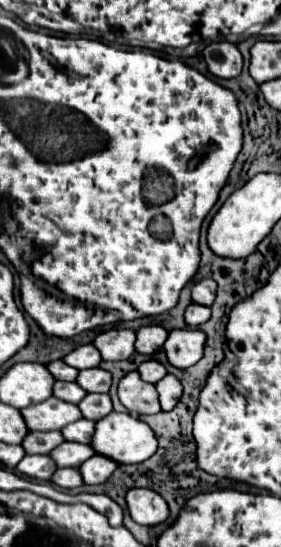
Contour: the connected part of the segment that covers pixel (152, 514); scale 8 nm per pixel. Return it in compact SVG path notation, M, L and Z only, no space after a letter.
M131 488L125 494L129 516L143 526L157 526L167 520L169 508L159 494L149 488Z

